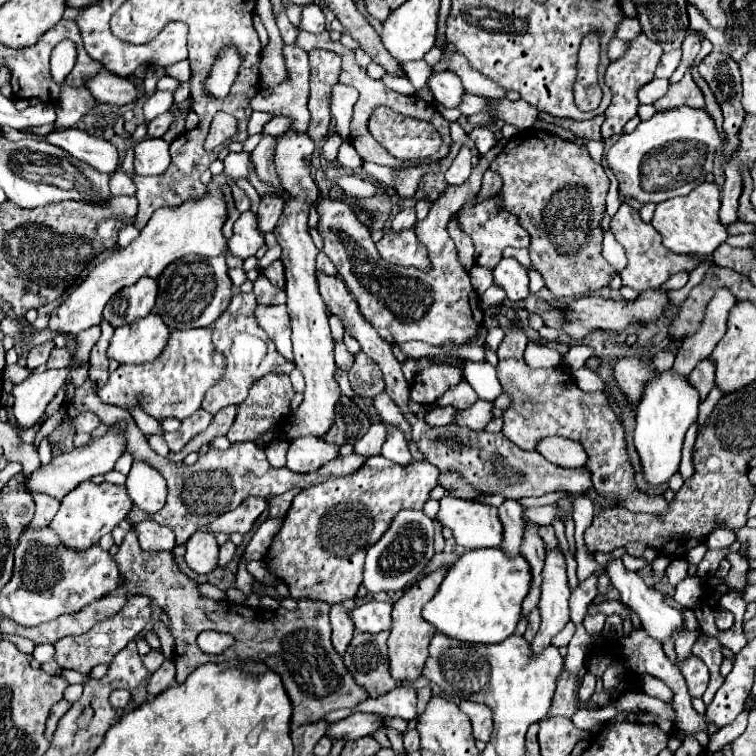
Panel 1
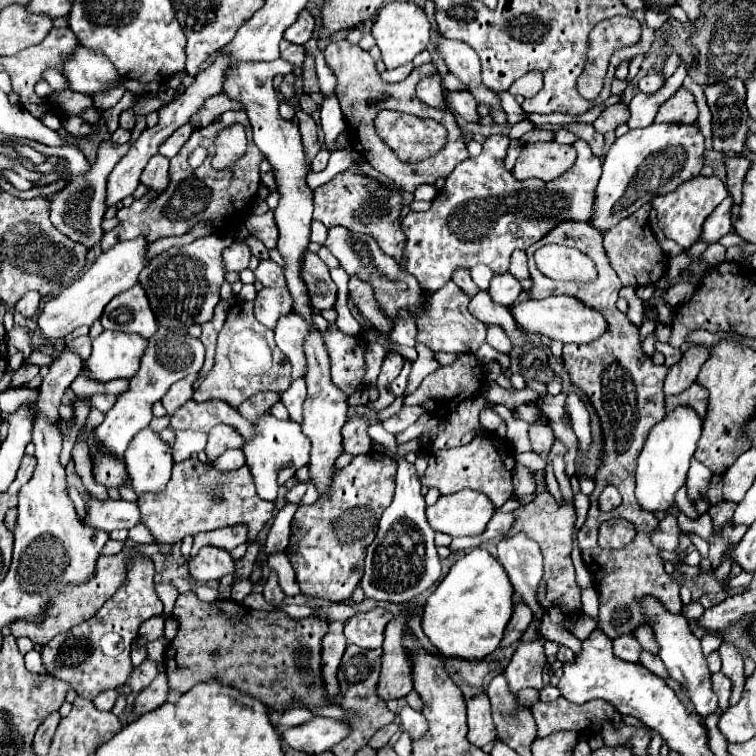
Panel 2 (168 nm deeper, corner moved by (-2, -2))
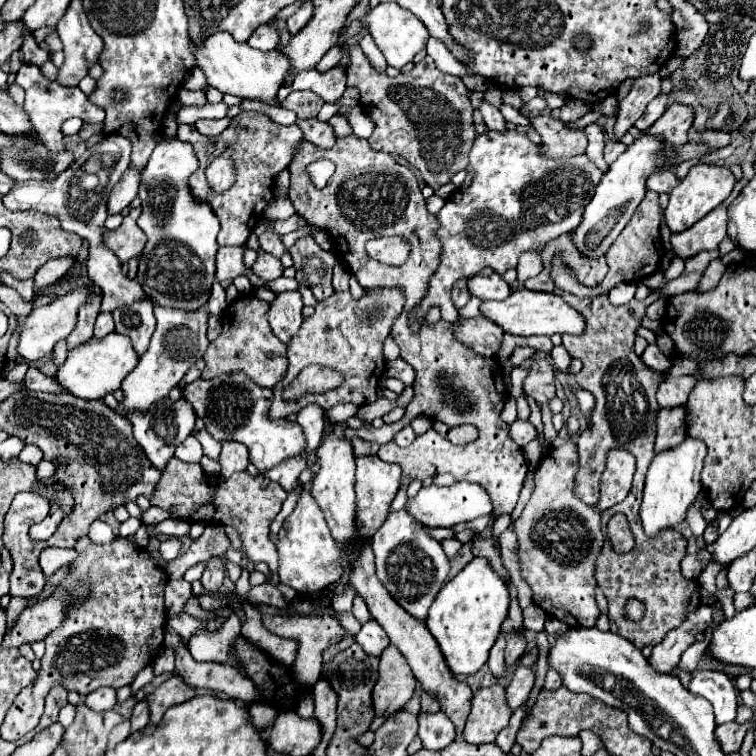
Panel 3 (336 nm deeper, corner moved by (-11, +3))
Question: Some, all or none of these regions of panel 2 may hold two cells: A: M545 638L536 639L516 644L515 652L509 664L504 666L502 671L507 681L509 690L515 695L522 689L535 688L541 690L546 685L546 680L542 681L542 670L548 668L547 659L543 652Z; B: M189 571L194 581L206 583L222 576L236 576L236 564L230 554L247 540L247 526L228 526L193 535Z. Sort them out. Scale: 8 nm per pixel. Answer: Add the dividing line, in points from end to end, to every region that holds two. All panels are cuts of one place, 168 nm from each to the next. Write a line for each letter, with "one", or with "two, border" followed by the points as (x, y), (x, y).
A: one
B: two, border (229, 553), (225, 549), (205, 545), (190, 559)

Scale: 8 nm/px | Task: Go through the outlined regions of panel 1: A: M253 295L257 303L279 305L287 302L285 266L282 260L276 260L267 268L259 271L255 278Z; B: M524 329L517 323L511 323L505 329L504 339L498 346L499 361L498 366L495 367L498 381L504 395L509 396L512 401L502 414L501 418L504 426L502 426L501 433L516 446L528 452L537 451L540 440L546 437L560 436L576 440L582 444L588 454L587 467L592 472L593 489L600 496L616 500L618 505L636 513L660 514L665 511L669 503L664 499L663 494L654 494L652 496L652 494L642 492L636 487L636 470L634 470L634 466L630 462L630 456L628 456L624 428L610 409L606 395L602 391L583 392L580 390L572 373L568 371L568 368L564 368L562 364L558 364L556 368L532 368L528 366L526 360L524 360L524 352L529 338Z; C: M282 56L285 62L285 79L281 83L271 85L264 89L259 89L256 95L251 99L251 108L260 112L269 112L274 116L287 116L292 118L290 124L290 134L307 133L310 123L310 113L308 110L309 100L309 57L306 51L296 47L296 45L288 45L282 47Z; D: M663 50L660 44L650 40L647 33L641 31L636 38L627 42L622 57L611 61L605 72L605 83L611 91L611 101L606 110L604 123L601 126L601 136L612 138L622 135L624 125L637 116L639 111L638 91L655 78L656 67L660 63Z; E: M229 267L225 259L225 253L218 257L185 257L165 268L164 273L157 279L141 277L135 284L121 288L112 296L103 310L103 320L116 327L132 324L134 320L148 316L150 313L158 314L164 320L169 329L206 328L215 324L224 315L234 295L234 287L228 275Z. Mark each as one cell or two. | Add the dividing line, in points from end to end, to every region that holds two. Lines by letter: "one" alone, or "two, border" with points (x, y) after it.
A: two, border (261, 271), (273, 284), (284, 290)
B: one
C: one
D: one
E: two, border (157, 279), (157, 294), (152, 309), (153, 312)

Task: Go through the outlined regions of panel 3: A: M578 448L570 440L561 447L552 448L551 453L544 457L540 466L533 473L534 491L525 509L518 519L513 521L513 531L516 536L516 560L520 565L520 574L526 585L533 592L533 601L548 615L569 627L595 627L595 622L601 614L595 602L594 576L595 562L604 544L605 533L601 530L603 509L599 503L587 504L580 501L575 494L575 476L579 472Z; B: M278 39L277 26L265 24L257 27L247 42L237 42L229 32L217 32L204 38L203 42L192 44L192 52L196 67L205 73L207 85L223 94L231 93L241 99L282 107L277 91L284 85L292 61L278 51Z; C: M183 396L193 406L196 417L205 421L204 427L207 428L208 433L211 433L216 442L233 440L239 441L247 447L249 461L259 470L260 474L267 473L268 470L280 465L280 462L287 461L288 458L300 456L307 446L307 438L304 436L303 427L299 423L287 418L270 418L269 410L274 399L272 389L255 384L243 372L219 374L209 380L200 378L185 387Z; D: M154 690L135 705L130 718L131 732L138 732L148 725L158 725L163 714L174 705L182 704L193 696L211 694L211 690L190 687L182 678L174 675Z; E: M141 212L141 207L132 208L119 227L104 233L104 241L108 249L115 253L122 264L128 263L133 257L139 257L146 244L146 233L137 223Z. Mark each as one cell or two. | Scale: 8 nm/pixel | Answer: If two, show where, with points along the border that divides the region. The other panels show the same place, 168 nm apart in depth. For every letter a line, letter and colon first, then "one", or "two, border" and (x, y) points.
A: one
B: two, border (245, 42), (263, 51), (277, 48)
C: one
D: two, border (147, 696), (149, 710), (150, 724)
E: one

